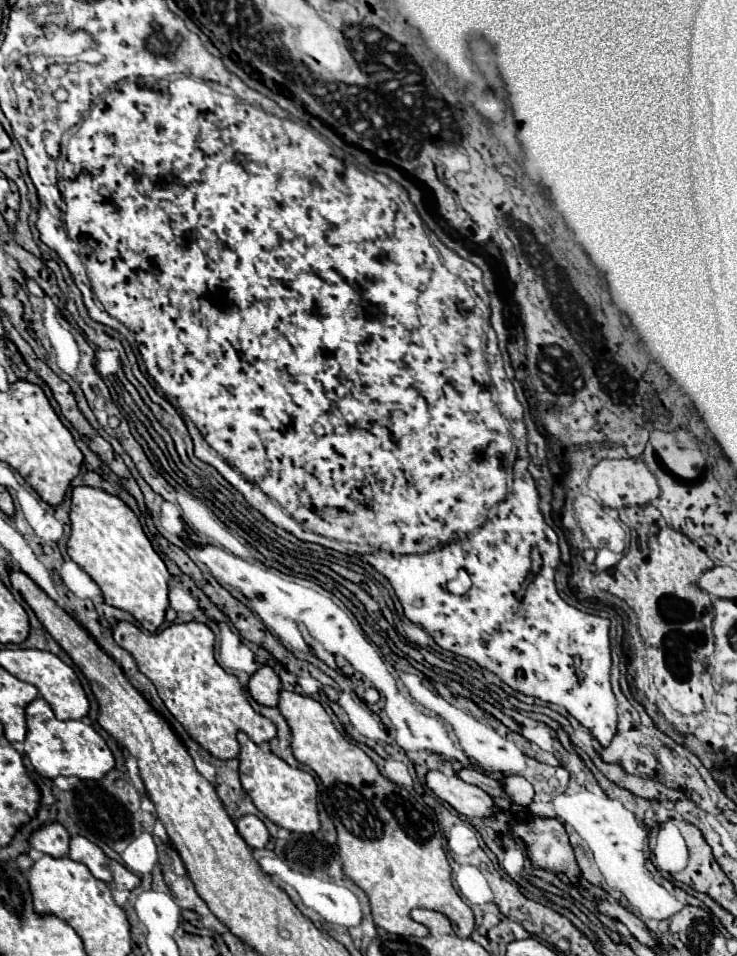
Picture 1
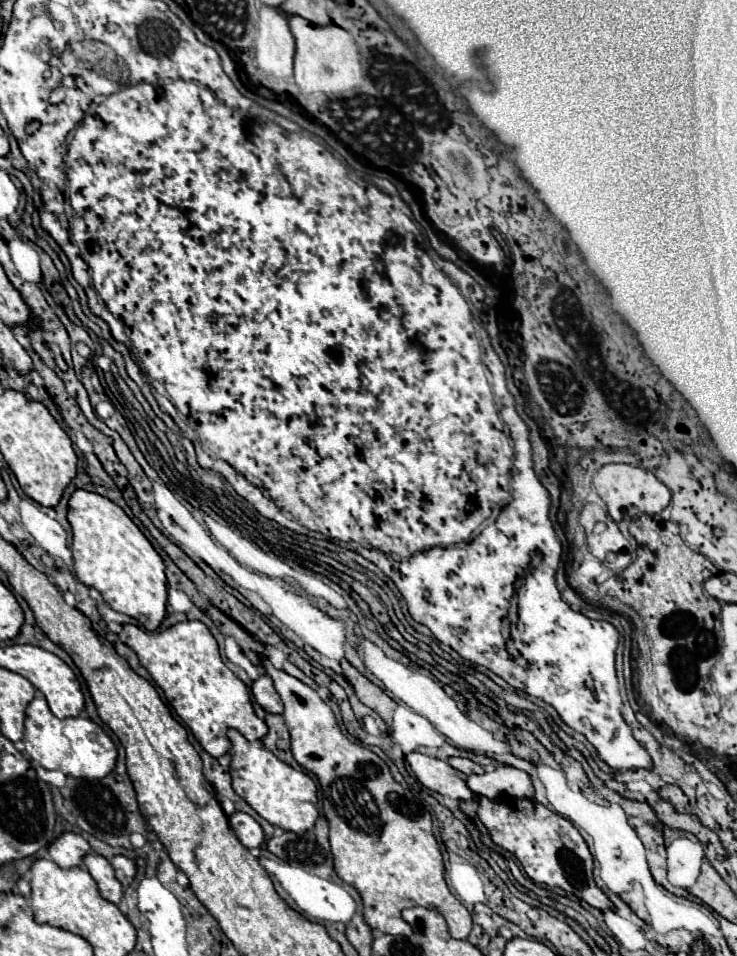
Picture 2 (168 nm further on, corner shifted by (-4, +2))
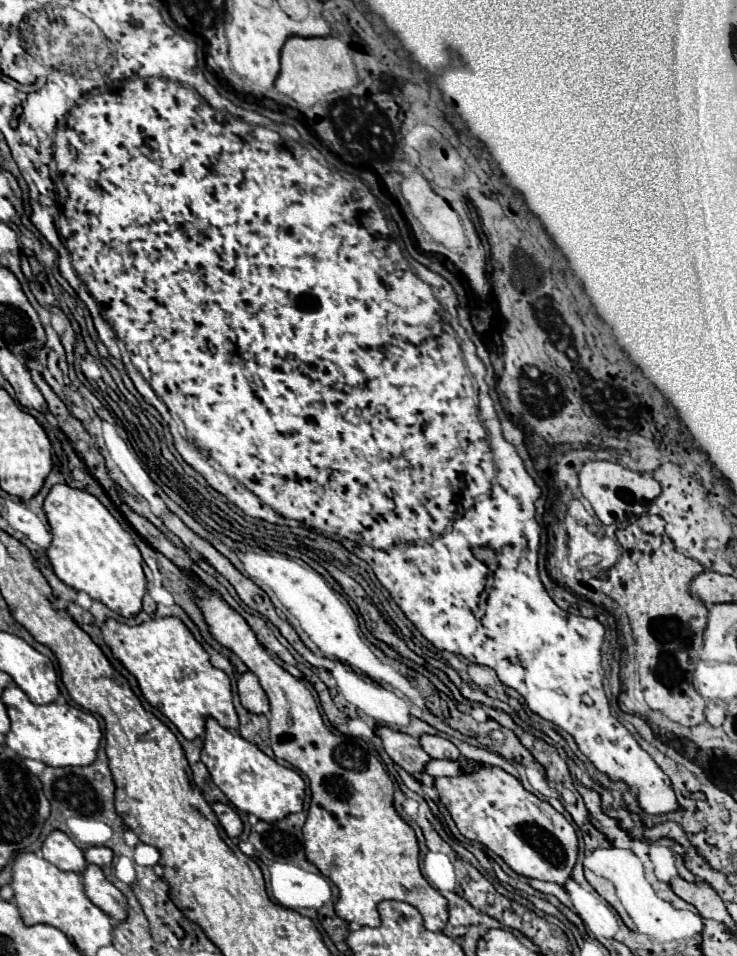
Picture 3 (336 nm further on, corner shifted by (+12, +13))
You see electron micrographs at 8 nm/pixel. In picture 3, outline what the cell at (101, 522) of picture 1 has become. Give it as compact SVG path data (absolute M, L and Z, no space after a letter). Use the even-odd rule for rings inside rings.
M56 484L44 500L44 512L52 532L48 558L54 574L64 584L104 602L124 618L136 616L142 610L142 596L146 594L142 554L108 508L86 490Z

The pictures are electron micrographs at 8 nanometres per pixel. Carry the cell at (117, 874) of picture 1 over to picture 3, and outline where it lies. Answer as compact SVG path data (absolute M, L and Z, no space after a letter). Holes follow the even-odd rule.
M90 846L88 850L84 850L84 858L86 858L88 864L100 866L106 876L112 874L112 858L114 858L114 854L112 854L110 848L106 848L106 846Z

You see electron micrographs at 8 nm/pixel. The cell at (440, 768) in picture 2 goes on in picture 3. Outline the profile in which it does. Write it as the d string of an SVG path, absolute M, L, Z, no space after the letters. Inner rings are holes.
M386 726L380 728L380 738L384 742L384 750L388 752L388 756L412 776L422 774L424 764L428 764L428 760L432 760L420 748L418 738L412 738L412 736L402 734L402 732L394 732L394 730L386 728Z

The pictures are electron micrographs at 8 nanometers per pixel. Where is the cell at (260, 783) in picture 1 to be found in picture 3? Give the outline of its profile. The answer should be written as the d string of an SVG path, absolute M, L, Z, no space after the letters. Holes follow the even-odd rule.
M214 718L206 720L206 742L202 748L202 762L206 764L214 784L238 810L246 814L254 814L264 822L276 824L288 814L302 810L306 784L300 774L292 768L280 766L276 760L256 748L256 744L244 740L234 730L222 728Z

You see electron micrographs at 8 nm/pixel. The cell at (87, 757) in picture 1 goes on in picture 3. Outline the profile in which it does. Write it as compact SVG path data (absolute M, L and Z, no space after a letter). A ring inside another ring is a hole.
M8 686L2 694L2 700L12 720L12 728L6 734L6 746L21 758L42 760L48 766L88 766L92 760L96 760L102 732L98 720L90 712L56 702L36 706L18 686Z

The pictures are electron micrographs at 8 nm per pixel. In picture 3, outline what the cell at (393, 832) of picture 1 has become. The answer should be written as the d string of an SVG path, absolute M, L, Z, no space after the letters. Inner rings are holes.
M198 586L206 596L198 598L196 604L202 608L210 632L258 676L260 686L268 694L270 746L276 758L284 758L294 768L300 768L310 780L312 800L308 820L302 828L304 848L306 858L340 890L340 898L334 904L336 914L346 922L378 926L378 902L400 900L420 910L428 930L440 932L448 922L448 900L436 892L420 872L416 834L396 812L394 782L376 758L374 748L360 738L332 734L326 728L310 690L268 656L238 612L234 612L208 586Z

